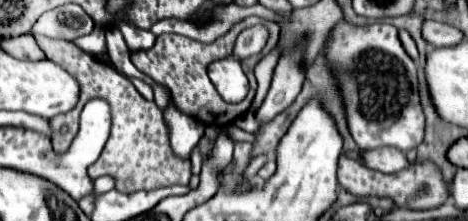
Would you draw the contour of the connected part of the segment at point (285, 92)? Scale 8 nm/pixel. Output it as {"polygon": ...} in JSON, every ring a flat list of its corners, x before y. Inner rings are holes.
{"polygon":[[293,53,289,57,281,57,273,81,269,87,269,93,263,101,263,105,255,111,255,117,259,125,267,125,273,121,279,113,283,113,299,95,301,85,303,85,303,69,301,69,301,53]]}

